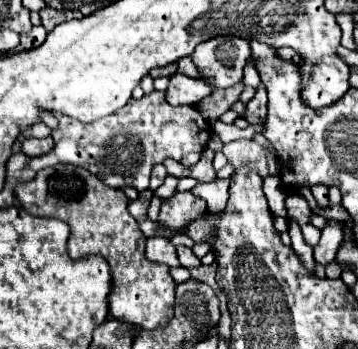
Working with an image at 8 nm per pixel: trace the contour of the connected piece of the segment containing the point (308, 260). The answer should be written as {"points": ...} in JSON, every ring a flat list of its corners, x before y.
{"points":[[289,221,289,235,291,235,291,247,295,249,295,253,299,255,299,259,303,261,303,265,309,269,309,273,315,275,315,269,317,269,317,263,313,261,313,249,303,241,301,237,301,231,299,231,299,225]]}

